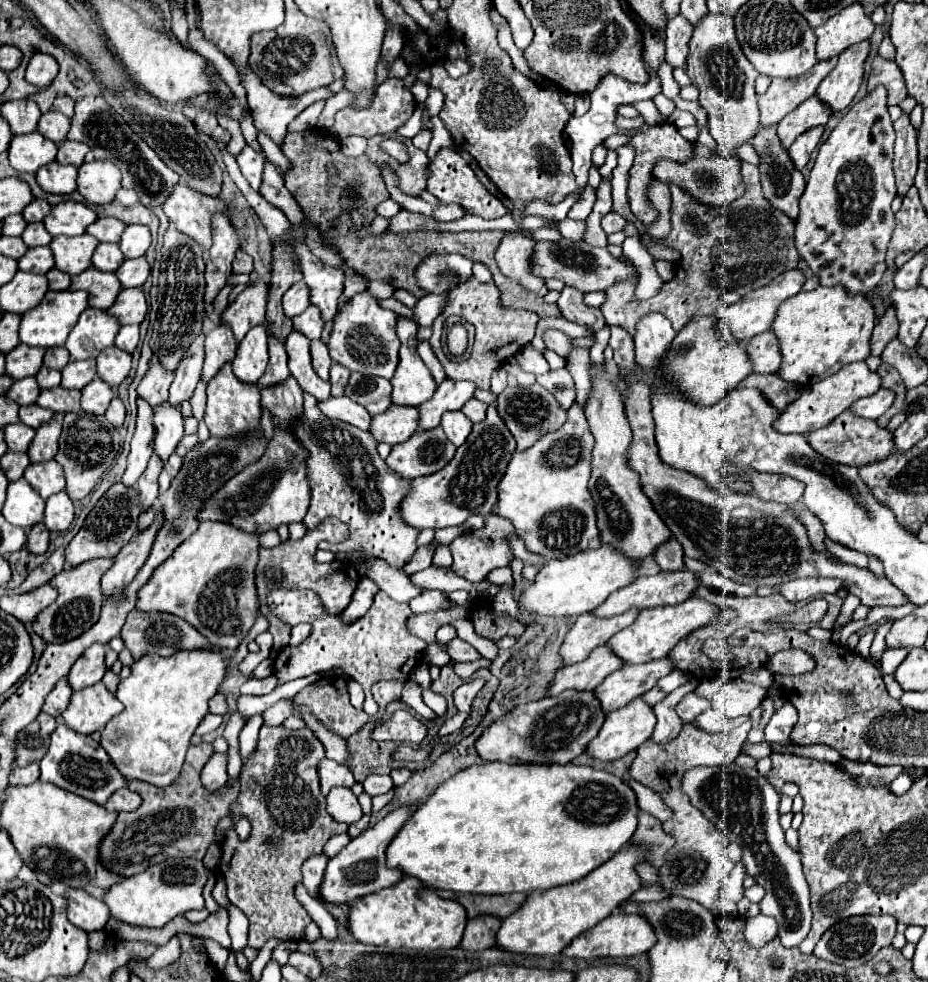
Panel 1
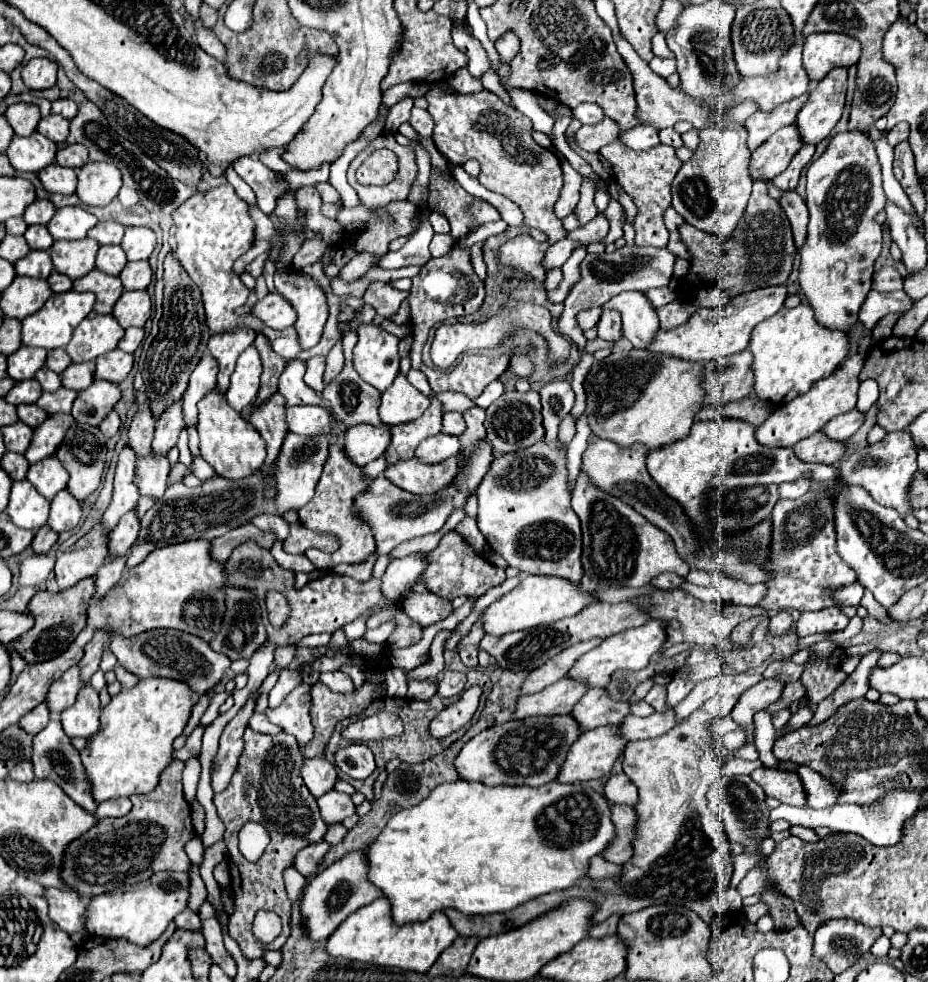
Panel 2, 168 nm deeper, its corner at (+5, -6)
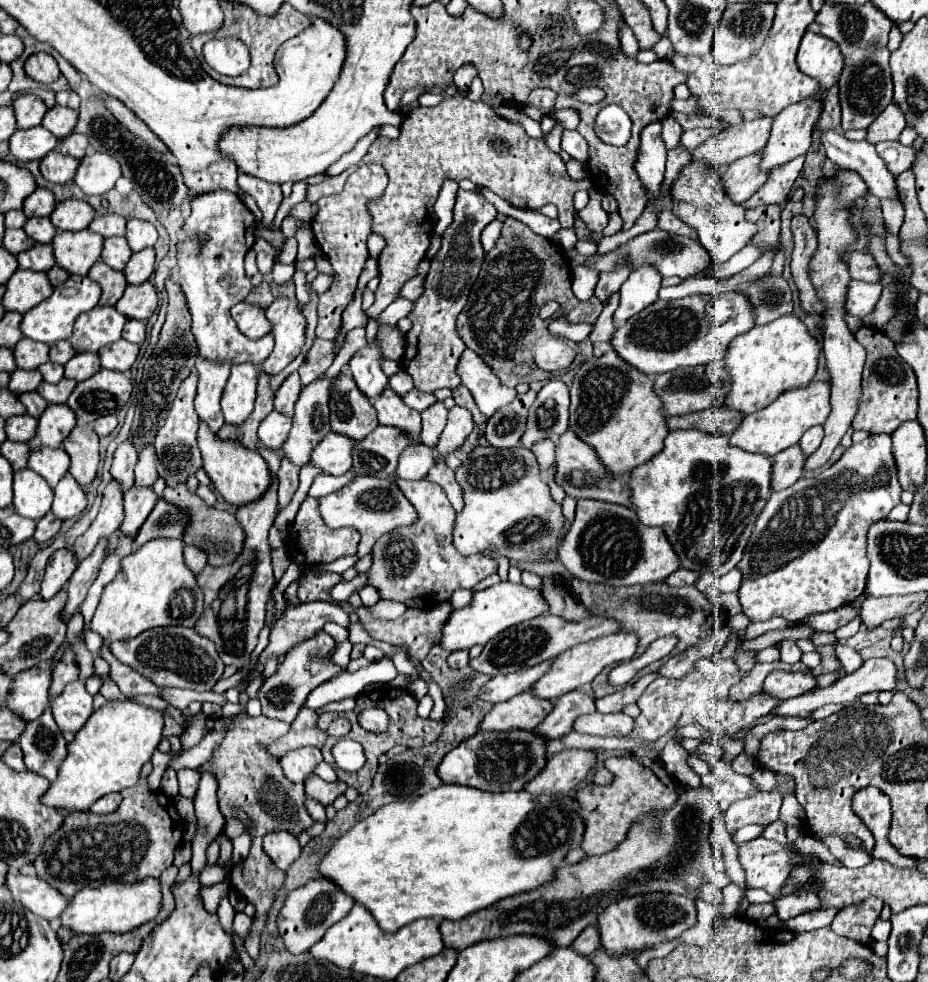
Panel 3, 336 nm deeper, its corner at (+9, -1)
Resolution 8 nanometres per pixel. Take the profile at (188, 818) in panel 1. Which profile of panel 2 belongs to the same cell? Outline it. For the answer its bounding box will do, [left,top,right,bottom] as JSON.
[61,761,197,895]

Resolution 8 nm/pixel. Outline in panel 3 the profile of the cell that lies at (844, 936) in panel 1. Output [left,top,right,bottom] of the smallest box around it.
[831,898,883,944]

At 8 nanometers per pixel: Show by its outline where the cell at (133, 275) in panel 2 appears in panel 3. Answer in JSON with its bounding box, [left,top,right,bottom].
[123,248,155,284]

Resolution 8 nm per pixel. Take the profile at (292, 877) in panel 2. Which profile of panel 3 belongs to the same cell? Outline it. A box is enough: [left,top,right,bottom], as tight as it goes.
[263,832,301,870]

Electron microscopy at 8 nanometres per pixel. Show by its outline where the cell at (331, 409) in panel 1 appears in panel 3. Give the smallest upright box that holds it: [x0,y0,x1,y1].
[259,410,293,450]

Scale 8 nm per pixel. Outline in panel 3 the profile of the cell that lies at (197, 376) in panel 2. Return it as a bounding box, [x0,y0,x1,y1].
[155,372,201,486]

